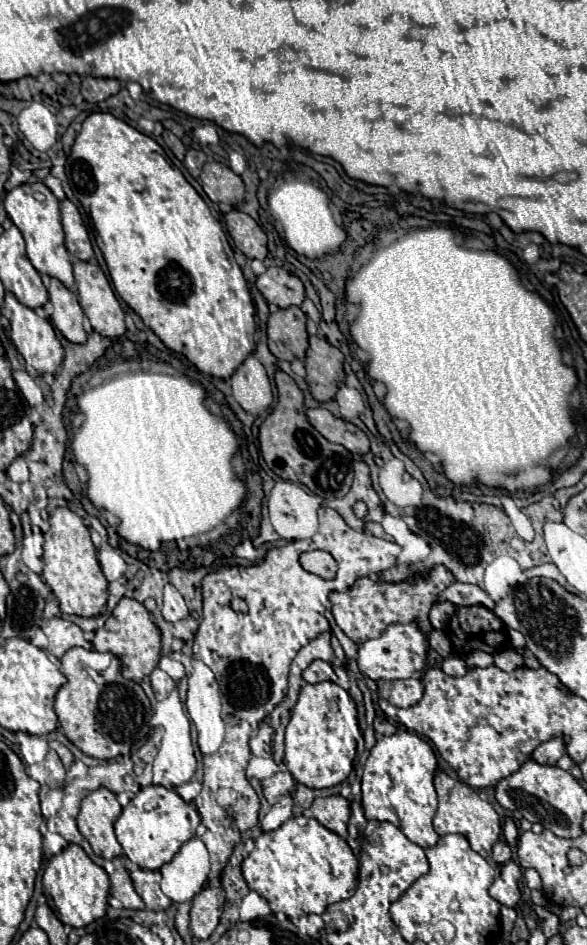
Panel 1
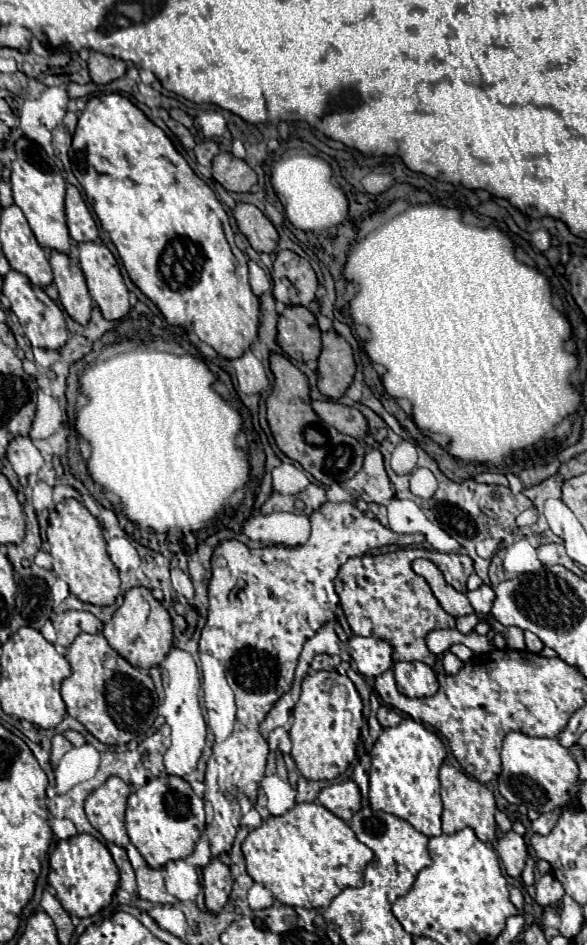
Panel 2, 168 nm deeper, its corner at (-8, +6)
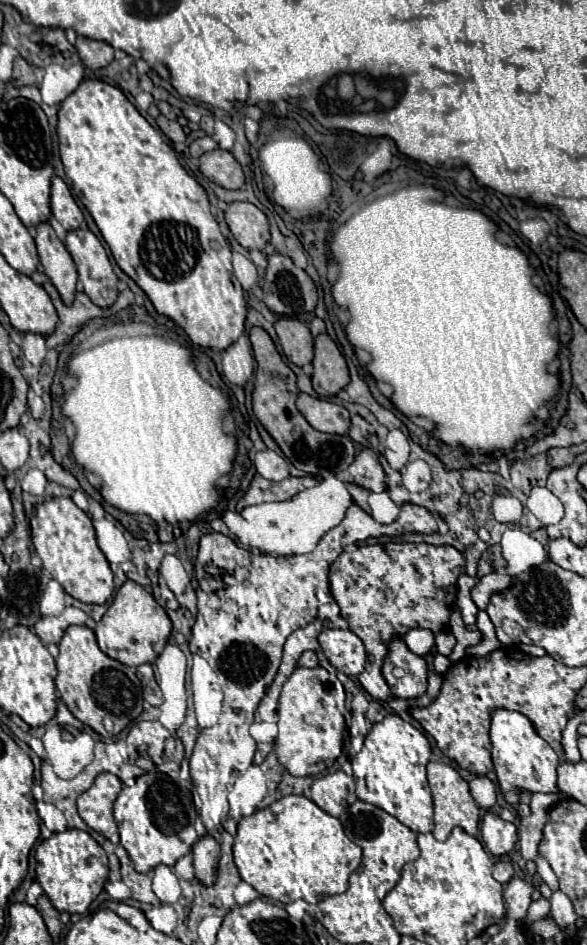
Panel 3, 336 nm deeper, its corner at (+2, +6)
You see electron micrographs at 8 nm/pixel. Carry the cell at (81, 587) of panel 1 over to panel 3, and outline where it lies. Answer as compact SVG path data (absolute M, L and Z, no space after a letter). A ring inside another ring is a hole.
M54 497L36 505L32 515L32 543L46 571L68 595L82 603L104 605L114 593L112 569L96 543L92 519L70 497Z

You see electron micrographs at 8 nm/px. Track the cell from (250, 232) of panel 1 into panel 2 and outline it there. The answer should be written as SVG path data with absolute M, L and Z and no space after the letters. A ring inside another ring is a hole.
M238 203L234 207L234 219L254 251L272 253L276 249L278 233L270 223L270 219L258 207L248 203Z

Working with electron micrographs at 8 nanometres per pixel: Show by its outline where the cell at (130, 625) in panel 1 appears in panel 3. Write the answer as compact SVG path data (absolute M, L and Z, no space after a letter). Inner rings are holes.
M126 581L118 589L112 605L108 607L108 611L104 613L104 617L98 621L94 629L100 649L108 657L128 667L138 667L142 663L154 663L156 657L162 653L164 645L168 643L170 631L172 631L172 621L166 615L166 611L156 603L156 599L148 591L144 591L142 585L134 581Z

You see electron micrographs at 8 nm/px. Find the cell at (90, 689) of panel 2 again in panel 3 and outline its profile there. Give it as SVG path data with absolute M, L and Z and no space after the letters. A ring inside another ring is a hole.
M70 625L58 647L56 689L76 719L92 727L102 737L116 737L124 727L132 725L140 717L144 699L136 669L102 653L92 629L84 625Z

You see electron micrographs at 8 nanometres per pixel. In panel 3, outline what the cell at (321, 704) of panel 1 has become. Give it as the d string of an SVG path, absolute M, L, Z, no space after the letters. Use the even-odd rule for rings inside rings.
M296 667L288 677L278 697L278 737L274 741L274 753L288 773L296 777L318 775L334 765L347 735L345 701L344 686L324 667Z

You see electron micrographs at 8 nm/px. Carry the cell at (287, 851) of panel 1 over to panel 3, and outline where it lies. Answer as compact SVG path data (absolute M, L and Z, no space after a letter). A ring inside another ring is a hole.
M284 795L238 821L234 863L240 877L260 895L284 905L296 899L318 903L330 895L344 893L348 877L358 869L360 859L362 849L346 837L342 823L304 795Z

